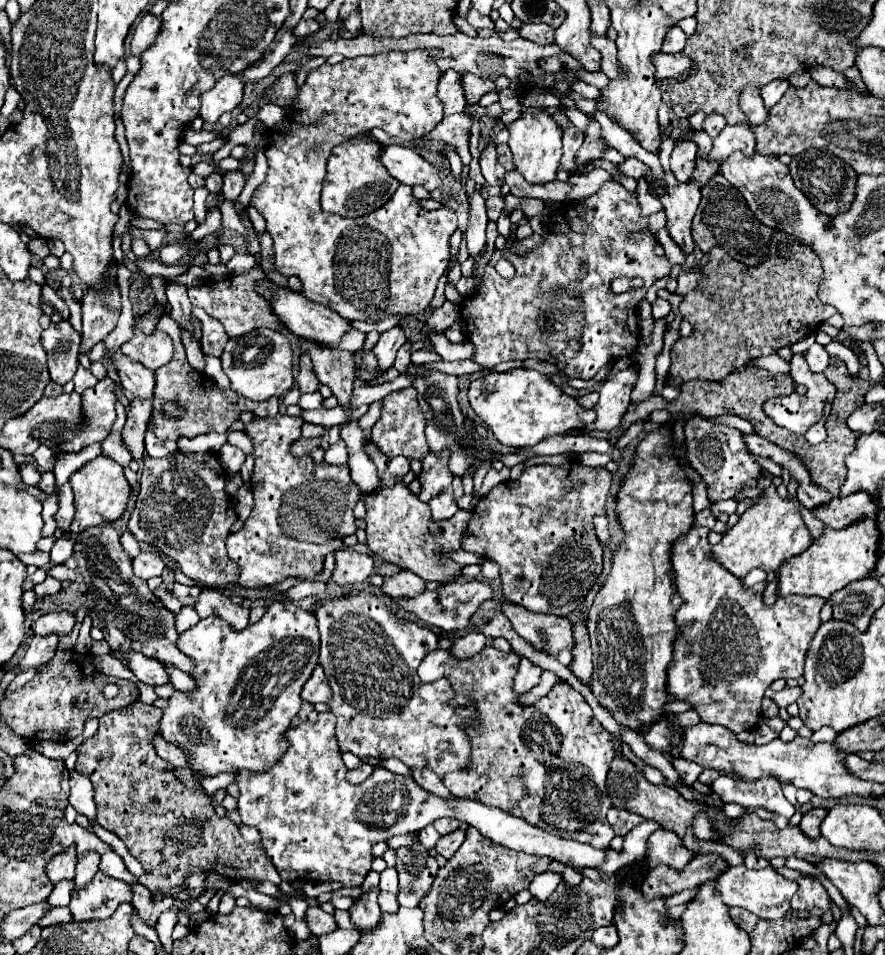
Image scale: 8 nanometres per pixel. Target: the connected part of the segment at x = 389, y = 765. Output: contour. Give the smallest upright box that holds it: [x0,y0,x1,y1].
[383,758,413,778]

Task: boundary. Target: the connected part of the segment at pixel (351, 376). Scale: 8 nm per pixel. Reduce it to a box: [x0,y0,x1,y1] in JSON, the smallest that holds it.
[297,338,355,406]

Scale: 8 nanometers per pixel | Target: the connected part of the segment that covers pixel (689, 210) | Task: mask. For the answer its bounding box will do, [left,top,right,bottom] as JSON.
[657,182,701,254]

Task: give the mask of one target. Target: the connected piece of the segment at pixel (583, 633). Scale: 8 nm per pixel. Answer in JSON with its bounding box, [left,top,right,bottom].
[569,622,593,686]

